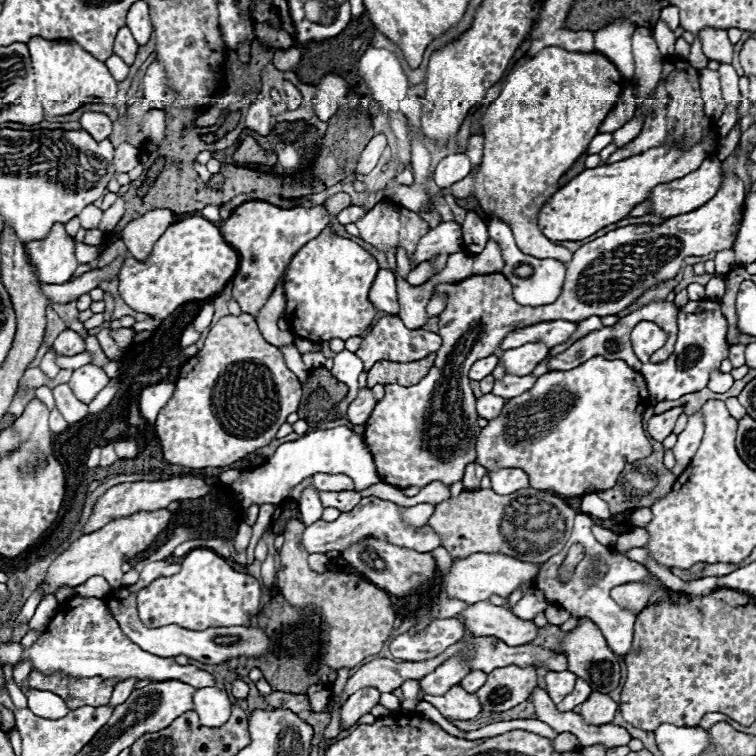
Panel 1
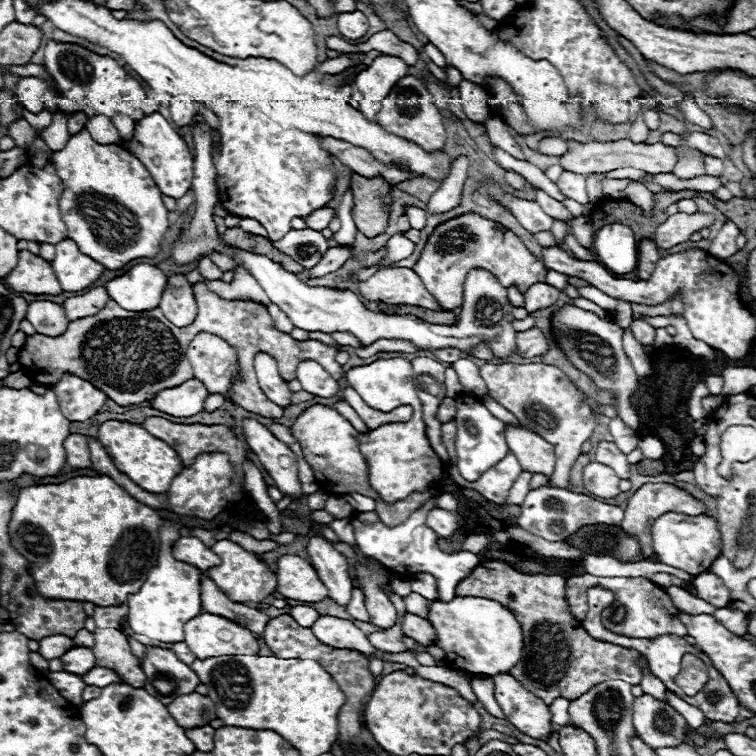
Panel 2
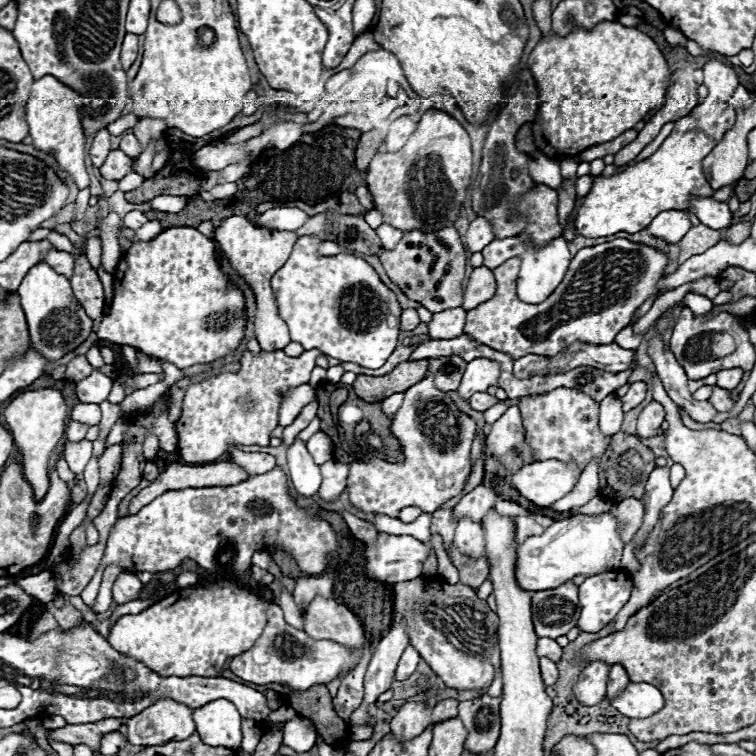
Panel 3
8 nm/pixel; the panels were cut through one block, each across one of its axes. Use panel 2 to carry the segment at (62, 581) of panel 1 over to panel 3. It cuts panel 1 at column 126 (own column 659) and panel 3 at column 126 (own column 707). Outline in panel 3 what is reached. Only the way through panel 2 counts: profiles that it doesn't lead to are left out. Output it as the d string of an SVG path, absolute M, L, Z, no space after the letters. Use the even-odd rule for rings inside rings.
M282 468L252 476L236 486L166 492L140 508L140 512L118 518L108 536L101 565L80 596L87 606L93 606L103 572L110 564L122 566L128 572L166 572L176 570L184 558L190 558L206 570L218 570L216 554L228 546L234 552L230 562L232 572L248 570L254 552L282 548L294 556L304 574L320 574L328 568L332 558L338 556L338 546L336 532L318 514L318 510L298 508L288 496Z

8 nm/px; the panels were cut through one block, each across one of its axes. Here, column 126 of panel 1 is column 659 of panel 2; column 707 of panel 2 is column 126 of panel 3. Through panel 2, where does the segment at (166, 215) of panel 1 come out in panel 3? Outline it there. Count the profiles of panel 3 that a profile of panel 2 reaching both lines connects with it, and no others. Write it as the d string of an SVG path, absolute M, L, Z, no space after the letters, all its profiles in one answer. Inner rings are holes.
M128 212L124 216L124 226L130 230L138 230L140 226L144 226L148 222L148 218L142 212Z

